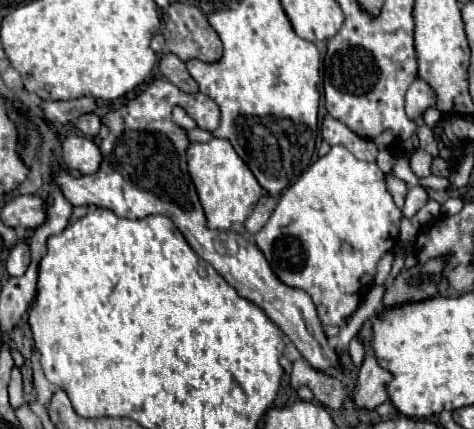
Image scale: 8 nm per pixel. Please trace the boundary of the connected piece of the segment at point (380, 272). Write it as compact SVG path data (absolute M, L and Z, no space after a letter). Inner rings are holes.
M385 253L383 259L381 259L379 265L377 265L377 275L375 275L375 283L377 283L377 285L383 285L383 283L389 279L391 265L393 265L393 253Z

